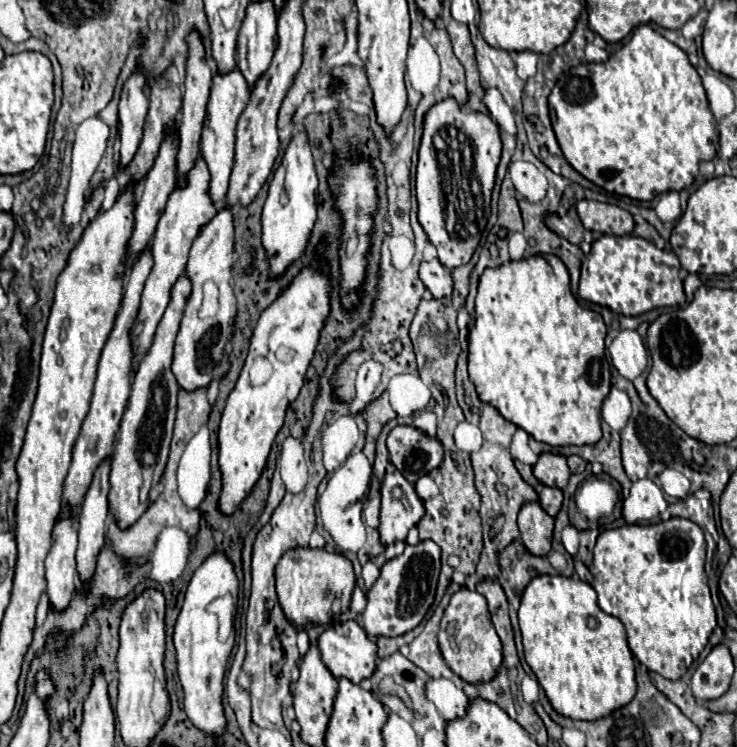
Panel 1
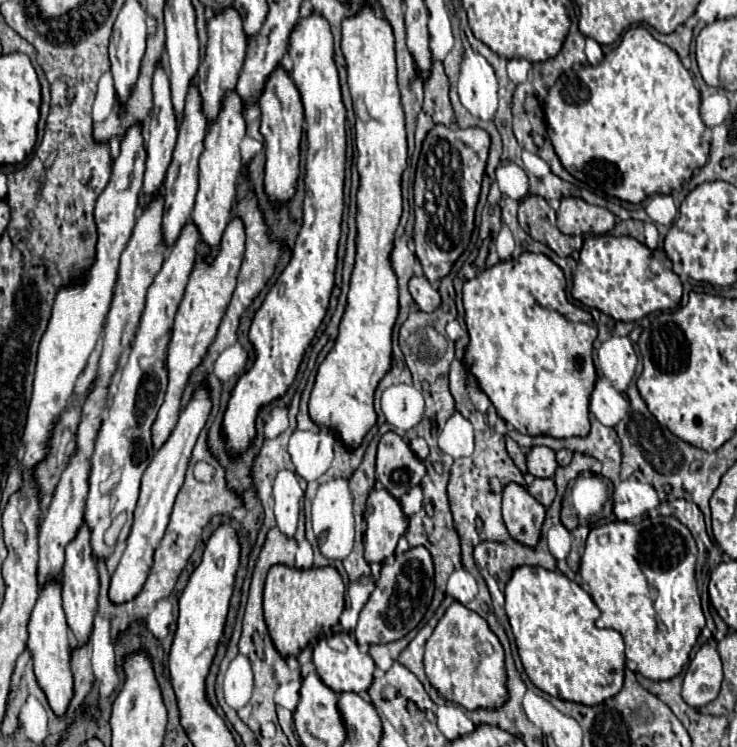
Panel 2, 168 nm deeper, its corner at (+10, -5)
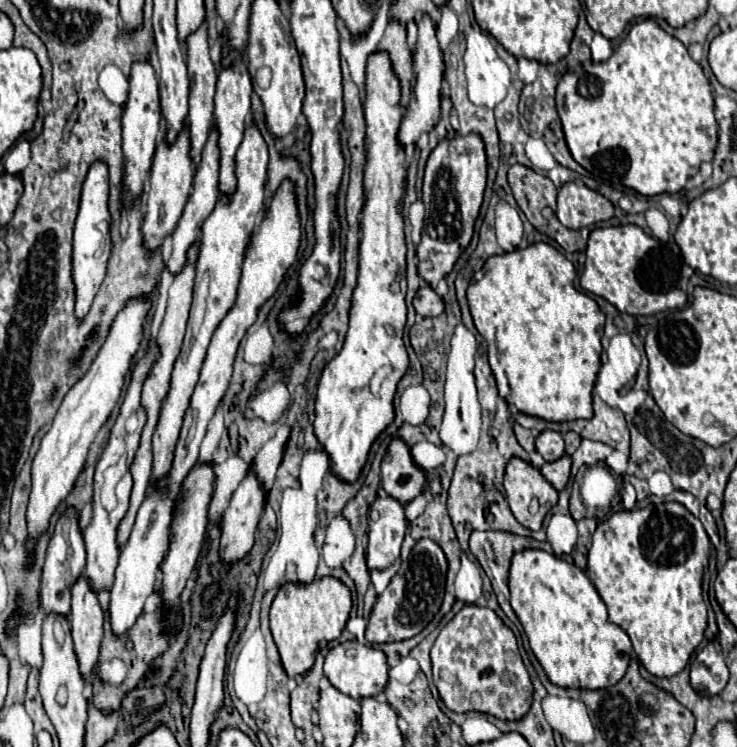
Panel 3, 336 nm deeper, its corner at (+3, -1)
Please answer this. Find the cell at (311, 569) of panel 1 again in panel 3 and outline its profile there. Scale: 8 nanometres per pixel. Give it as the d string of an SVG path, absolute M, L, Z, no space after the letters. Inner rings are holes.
M335 578L313 580L311 584L283 584L271 606L271 632L281 654L283 670L289 678L305 676L313 664L323 642L337 640L345 628L351 612L351 592Z

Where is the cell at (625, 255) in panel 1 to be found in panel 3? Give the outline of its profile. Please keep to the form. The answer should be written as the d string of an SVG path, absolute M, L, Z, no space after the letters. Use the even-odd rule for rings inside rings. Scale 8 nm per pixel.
M635 224L595 228L587 242L587 260L581 273L581 288L603 296L619 312L633 316L649 316L687 304L687 284L693 274L675 244L651 238Z

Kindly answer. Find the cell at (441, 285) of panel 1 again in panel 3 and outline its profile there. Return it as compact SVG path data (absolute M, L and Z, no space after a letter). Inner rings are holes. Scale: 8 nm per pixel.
M423 286L423 288L419 288L419 292L413 300L413 308L423 318L439 316L443 312L443 300L441 300L441 296L437 296L433 292L431 286Z

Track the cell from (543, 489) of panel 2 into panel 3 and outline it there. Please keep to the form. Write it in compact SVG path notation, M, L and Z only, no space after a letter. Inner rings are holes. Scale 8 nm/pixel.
M565 454L565 456L561 456L561 458L555 460L555 462L543 464L541 472L543 472L543 476L545 476L557 490L563 490L565 484L567 484L567 480L569 480L569 474L571 474L571 456Z

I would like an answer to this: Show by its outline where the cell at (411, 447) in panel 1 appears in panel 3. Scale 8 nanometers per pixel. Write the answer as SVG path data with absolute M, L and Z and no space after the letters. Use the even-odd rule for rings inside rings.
M395 438L381 462L381 486L397 502L407 504L413 496L419 496L425 486L423 470L413 462L409 446Z

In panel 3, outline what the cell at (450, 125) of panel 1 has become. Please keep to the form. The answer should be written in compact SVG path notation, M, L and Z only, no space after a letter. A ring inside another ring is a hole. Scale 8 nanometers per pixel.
M473 136L441 140L437 148L431 152L425 178L423 178L423 202L425 202L425 224L421 232L421 242L417 244L417 270L419 276L435 288L437 282L453 270L459 254L469 246L473 236L473 226L479 216L479 208L483 202L487 178L487 162L485 162L485 146L481 138Z

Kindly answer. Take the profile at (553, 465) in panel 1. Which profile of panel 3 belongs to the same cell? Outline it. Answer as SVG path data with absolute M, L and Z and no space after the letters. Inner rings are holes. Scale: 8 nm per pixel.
M543 430L535 440L535 448L545 458L545 462L559 460L565 454L563 436L559 432L553 432L553 430Z

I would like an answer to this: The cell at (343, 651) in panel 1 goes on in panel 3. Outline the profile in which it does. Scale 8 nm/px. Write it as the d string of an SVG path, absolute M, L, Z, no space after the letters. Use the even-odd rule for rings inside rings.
M357 641L347 642L347 646L335 646L329 650L325 658L325 676L329 682L341 690L343 694L361 700L367 696L377 696L387 686L387 656L381 650L371 648L370 644L360 644Z

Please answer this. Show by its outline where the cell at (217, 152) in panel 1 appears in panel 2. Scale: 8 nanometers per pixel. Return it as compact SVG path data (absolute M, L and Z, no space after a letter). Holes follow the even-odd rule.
M234 8L222 10L220 14L216 14L210 22L208 22L208 46L206 46L206 56L200 62L198 68L198 76L196 76L196 84L198 84L198 92L202 98L202 110L210 120L214 120L214 116L218 116L218 108L222 108L222 92L234 90L236 88L236 80L240 76L244 58L246 58L246 36L242 30L242 18Z

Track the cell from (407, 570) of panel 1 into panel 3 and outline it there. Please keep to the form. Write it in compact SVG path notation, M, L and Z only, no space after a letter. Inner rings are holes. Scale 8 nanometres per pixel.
M429 538L417 540L409 558L401 562L401 568L393 576L391 584L385 588L383 594L377 596L371 618L367 622L365 638L371 644L385 644L385 642L407 640L419 634L441 608L445 592L445 570L447 570L447 558L443 550Z

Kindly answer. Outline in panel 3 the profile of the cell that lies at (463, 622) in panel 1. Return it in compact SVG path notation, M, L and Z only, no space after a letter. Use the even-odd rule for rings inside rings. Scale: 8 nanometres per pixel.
M463 606L439 632L433 648L433 682L441 700L453 712L483 712L499 720L521 720L533 702L533 684L521 660L515 634L491 610Z

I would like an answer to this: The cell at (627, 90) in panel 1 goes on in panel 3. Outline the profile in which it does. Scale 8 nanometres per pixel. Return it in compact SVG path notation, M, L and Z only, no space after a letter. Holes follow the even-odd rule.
M647 18L647 20L639 20L637 24L633 24L633 28L629 30L629 34L625 36L625 40L617 46L617 50L613 52L613 56L605 62L589 62L585 66L579 66L571 72L567 72L559 86L557 86L557 98L561 102L559 106L559 116L561 116L561 124L563 124L563 132L565 132L565 140L567 146L575 158L575 162L579 162L585 170L589 170L597 180L617 186L623 184L627 188L637 190L643 196L655 196L655 194L677 194L685 188L687 180L697 174L701 162L711 162L713 160L713 152L717 146L717 120L713 114L713 94L711 94L711 86L709 80L705 78L701 66L689 56L687 48L683 46L683 42L679 42L675 36L667 34L655 20ZM613 66L617 66L617 86L613 88Z

